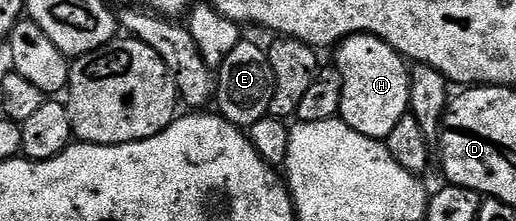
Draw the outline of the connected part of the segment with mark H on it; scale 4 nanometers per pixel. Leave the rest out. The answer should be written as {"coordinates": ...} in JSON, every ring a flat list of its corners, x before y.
{"coordinates":[[350,34,338,43,335,52,333,66,339,71,343,89,338,117,365,136,387,139,397,120,409,113,411,71,408,63,385,40,372,34]]}

